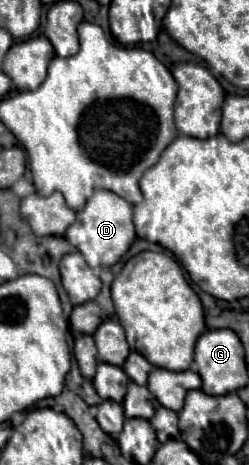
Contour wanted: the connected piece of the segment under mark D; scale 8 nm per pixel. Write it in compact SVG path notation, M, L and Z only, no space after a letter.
M96 189L82 211L78 211L76 221L68 227L66 239L86 257L90 267L110 267L114 265L136 239L132 223L132 205L112 191Z

